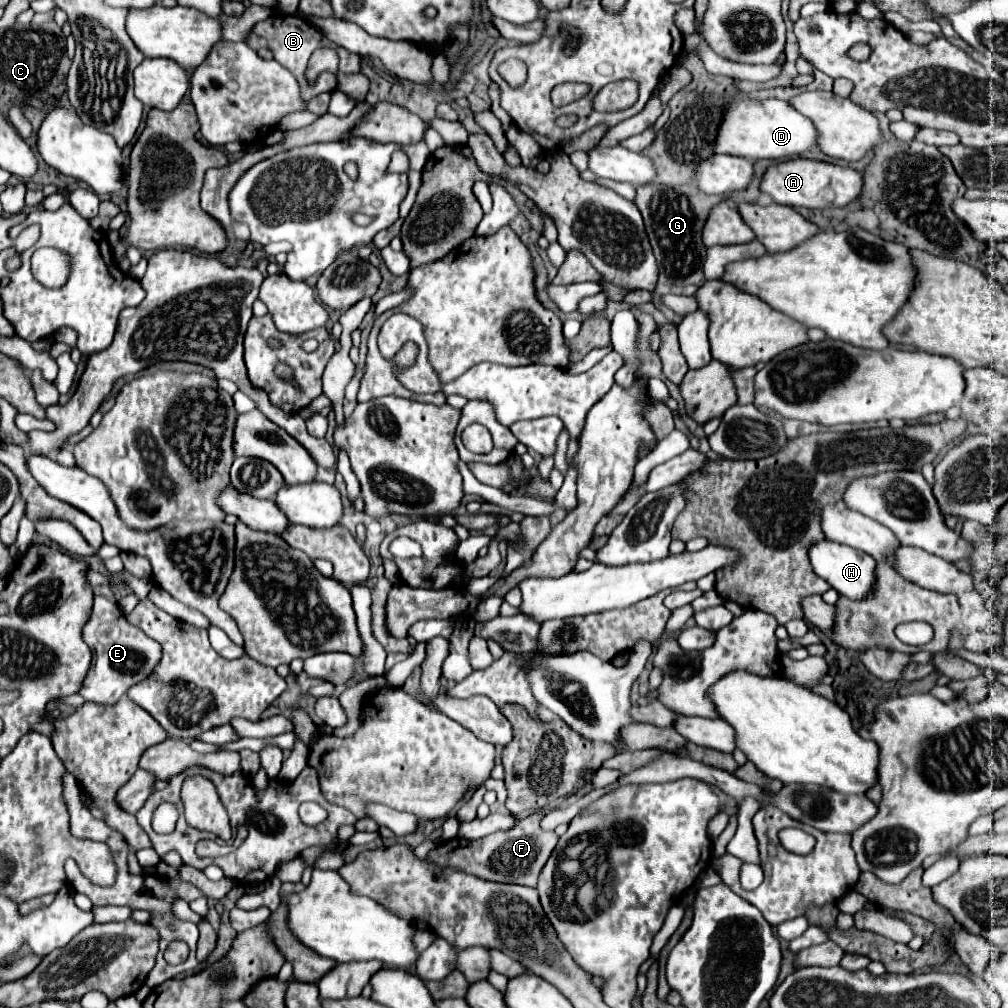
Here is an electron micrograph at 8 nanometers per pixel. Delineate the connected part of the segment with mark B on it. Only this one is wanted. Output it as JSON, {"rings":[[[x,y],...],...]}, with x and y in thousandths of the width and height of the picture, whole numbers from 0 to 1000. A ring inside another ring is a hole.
{"rings":[[[273,14],[273,16],[267,16],[267,18],[261,20],[261,22],[255,22],[255,24],[251,26],[251,30],[247,32],[243,44],[245,44],[247,48],[251,48],[251,50],[267,48],[267,50],[271,52],[271,58],[295,77],[297,87],[299,87],[299,99],[303,99],[303,101],[307,101],[309,97],[313,97],[313,95],[318,93],[318,91],[330,91],[332,85],[334,85],[334,75],[328,73],[328,71],[316,73],[313,85],[307,85],[307,83],[305,83],[303,65],[305,65],[305,60],[309,58],[309,54],[311,54],[314,48],[326,46],[326,48],[330,48],[330,50],[336,54],[336,71],[342,71],[342,73],[354,73],[354,71],[356,71],[356,56],[354,56],[354,54],[348,54],[348,52],[344,52],[342,48],[330,44],[324,36],[320,36],[318,32],[314,32],[314,28],[311,28],[311,24],[307,24],[307,22],[301,20],[299,16],[291,16],[291,14]]]}

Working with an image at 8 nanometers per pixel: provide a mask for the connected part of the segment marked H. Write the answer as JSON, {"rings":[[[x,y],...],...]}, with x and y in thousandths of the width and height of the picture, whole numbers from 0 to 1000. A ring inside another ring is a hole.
{"rings":[[[816,534],[816,536],[805,540],[803,556],[805,556],[807,567],[813,573],[822,577],[832,589],[842,591],[844,595],[858,593],[864,587],[864,583],[866,583],[866,577],[868,577],[868,556],[862,550],[858,550],[858,548],[854,548],[850,544],[844,544],[840,540],[832,540],[832,538]]]}

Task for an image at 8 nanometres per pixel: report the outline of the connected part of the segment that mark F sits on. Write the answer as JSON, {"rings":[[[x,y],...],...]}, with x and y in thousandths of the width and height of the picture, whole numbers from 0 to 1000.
{"rings":[[[529,806],[521,813],[513,813],[509,821],[505,823],[495,823],[491,827],[485,827],[475,833],[459,833],[459,831],[449,831],[443,835],[438,835],[424,851],[428,855],[434,855],[436,861],[449,859],[451,863],[459,863],[463,867],[469,867],[479,873],[487,875],[501,875],[501,877],[517,877],[517,879],[533,879],[533,871],[547,849],[549,841],[553,839],[555,829],[551,825],[541,825],[537,821],[541,806]]]}

